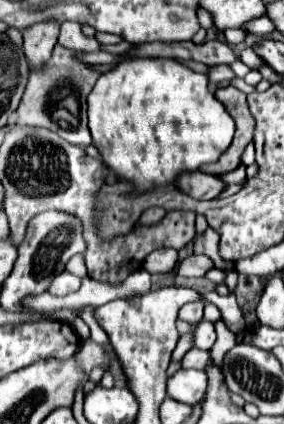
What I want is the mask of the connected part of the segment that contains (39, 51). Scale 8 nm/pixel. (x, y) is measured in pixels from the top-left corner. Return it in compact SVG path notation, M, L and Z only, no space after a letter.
M39 23L23 31L23 51L29 63L29 71L39 71L51 57L53 47L57 45L59 25Z

